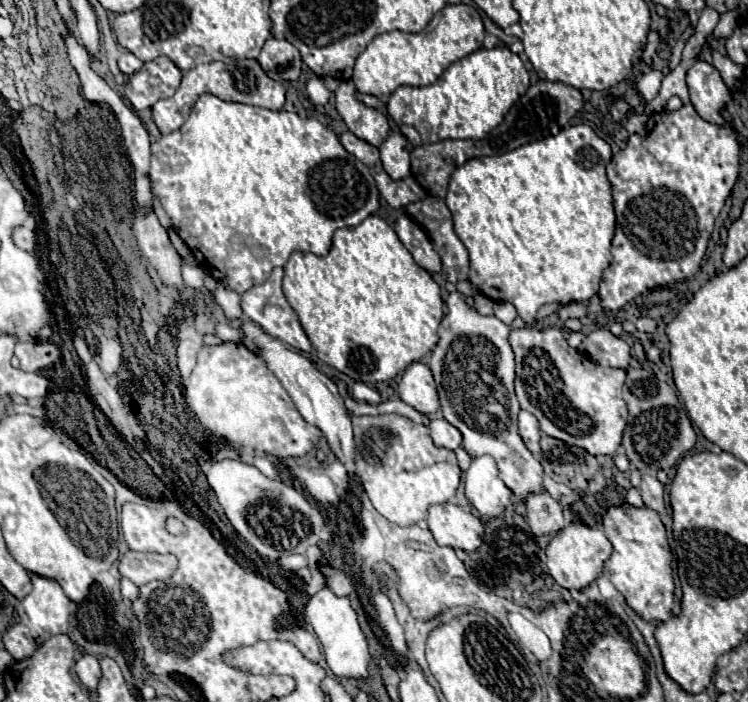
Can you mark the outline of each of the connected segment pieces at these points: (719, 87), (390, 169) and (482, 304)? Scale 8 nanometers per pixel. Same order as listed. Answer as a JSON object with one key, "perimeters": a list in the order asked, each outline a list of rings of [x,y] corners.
{"perimeters":[[[[695,60],[695,64],[687,70],[687,86],[697,114],[711,124],[725,126],[723,110],[731,100],[731,90],[717,68],[705,60]]],[[[391,130],[387,140],[379,146],[381,150],[381,162],[385,166],[385,172],[393,180],[403,180],[407,178],[409,172],[409,142],[401,132]]],[[[477,294],[477,296],[473,296],[473,300],[475,300],[475,308],[482,312],[484,315],[491,315],[493,312],[493,301],[487,296],[483,296],[483,294]]]]}

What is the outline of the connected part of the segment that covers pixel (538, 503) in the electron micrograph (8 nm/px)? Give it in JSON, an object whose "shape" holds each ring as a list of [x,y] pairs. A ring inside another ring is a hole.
{"shape":[[[531,492],[525,500],[527,508],[527,524],[531,526],[531,532],[535,536],[547,534],[553,536],[557,530],[567,526],[561,504],[547,492]]]}

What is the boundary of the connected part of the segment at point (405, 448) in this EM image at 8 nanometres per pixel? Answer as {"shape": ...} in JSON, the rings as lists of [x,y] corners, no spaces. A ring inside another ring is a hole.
{"shape":[[[379,414],[379,416],[351,416],[353,436],[355,436],[355,474],[365,488],[375,510],[387,520],[399,526],[411,526],[427,518],[427,508],[431,504],[449,502],[455,496],[455,490],[461,480],[461,470],[453,450],[439,448],[429,436],[425,424],[415,424],[413,420],[399,414]]]}

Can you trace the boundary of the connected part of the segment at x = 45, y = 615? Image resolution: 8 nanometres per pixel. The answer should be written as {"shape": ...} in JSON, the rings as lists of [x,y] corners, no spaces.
{"shape":[[[31,574],[31,580],[33,580],[31,594],[27,594],[21,600],[21,604],[17,604],[19,622],[3,634],[3,644],[15,660],[25,660],[27,656],[31,656],[35,652],[35,648],[43,640],[49,640],[55,634],[67,634],[67,628],[69,628],[71,600],[65,596],[63,588],[55,580],[43,578],[43,576],[37,576],[37,574]]]}

